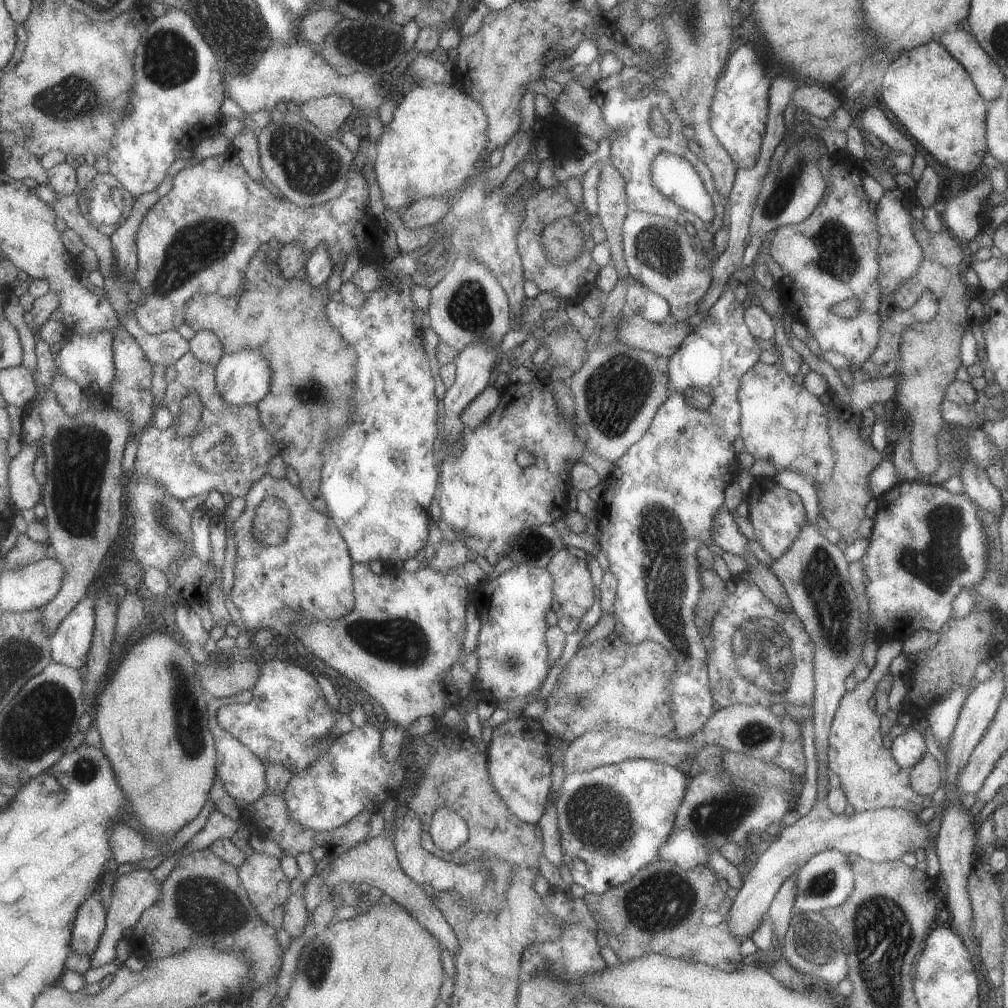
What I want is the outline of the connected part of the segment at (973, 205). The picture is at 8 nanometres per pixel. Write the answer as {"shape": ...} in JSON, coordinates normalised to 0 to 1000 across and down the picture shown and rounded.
{"shape":[[[980,175],[962,188],[957,188],[950,194],[945,194],[937,202],[935,214],[938,224],[944,234],[953,240],[961,240],[974,229],[975,210],[972,201],[983,190]]]}

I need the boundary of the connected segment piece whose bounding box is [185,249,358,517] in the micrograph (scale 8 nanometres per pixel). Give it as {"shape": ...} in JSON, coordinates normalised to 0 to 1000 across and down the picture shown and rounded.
{"shape":[[[260,247],[257,248],[257,250],[252,254],[252,257],[249,258],[246,271],[244,272],[244,286],[240,293],[222,295],[215,291],[196,292],[185,302],[184,319],[193,330],[196,330],[197,328],[211,328],[219,336],[221,350],[229,351],[241,346],[249,346],[257,348],[267,358],[270,365],[269,387],[268,390],[257,399],[257,401],[254,401],[258,407],[260,422],[272,433],[276,440],[279,442],[283,458],[296,468],[298,483],[304,490],[305,496],[308,496],[309,500],[312,501],[313,505],[316,505],[316,508],[327,513],[329,512],[328,505],[326,504],[322,493],[318,490],[319,466],[321,463],[321,452],[319,449],[323,444],[323,439],[331,432],[338,432],[343,428],[343,425],[349,420],[349,414],[355,407],[355,403],[351,396],[353,392],[353,372],[355,371],[355,349],[352,347],[352,344],[349,344],[348,341],[343,338],[343,335],[336,329],[336,326],[332,325],[332,322],[328,319],[324,308],[324,303],[328,297],[328,292],[324,291],[322,283],[313,286],[313,283],[309,282],[309,279],[303,275],[302,271],[293,276],[284,275],[275,258],[268,258],[266,251]]]}

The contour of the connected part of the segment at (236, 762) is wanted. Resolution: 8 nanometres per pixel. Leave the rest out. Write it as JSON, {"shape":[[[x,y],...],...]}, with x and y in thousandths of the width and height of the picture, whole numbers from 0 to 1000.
{"shape":[[[241,686],[236,689],[221,692],[211,691],[207,694],[208,717],[216,744],[215,768],[221,776],[224,786],[233,794],[233,798],[239,806],[245,804],[245,801],[259,793],[266,785],[266,762],[264,755],[257,752],[244,738],[240,737],[240,734],[233,732],[224,722],[221,722],[216,711],[216,706],[219,701],[224,701],[231,697],[246,697],[251,693],[251,686]]]}

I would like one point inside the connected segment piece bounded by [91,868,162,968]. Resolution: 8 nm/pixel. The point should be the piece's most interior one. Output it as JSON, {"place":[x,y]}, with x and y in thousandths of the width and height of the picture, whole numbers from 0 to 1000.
{"place":[134,885]}

